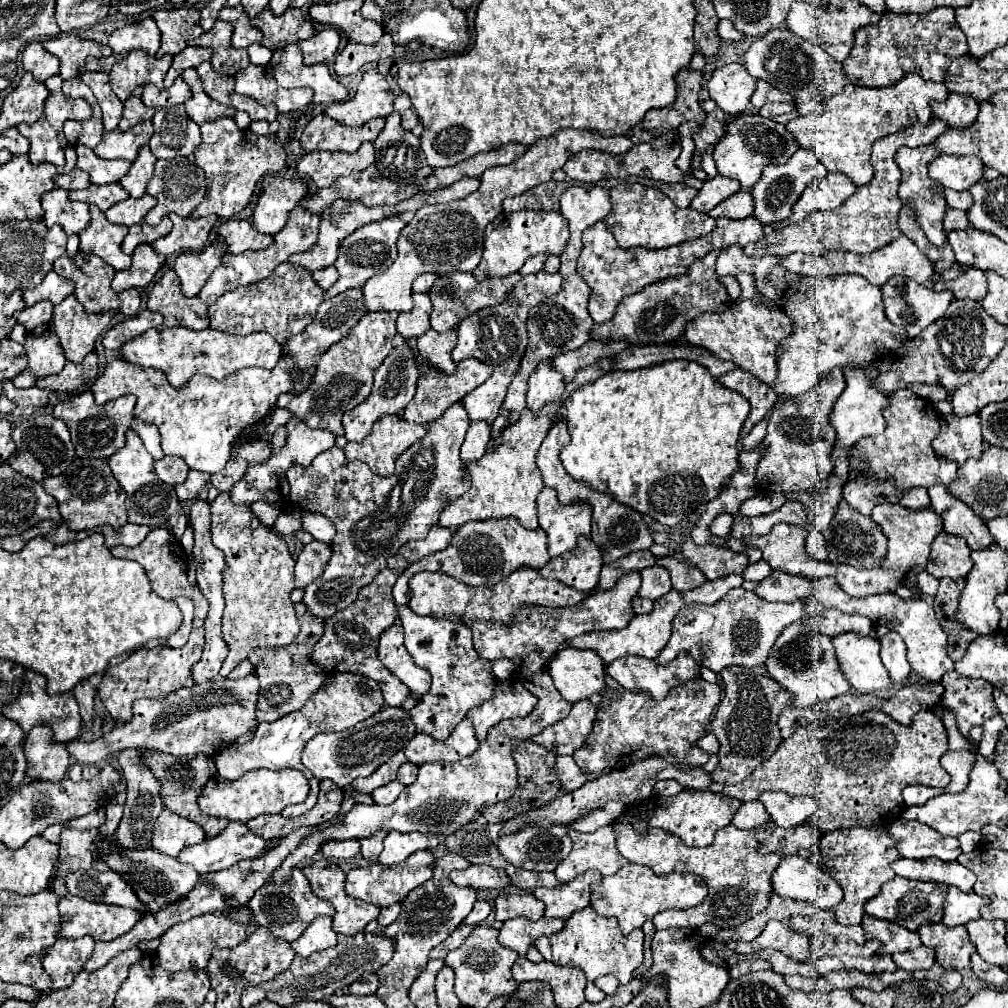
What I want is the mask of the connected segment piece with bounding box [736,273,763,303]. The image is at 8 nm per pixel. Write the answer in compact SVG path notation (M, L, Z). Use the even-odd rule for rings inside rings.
M740 273L736 276L736 279L740 283L742 289L741 296L743 296L743 300L755 298L759 303L763 303L763 299L761 299L759 293L757 293L752 273Z

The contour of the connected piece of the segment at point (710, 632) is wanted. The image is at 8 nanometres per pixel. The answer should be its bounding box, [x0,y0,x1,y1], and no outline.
[653,587,823,673]

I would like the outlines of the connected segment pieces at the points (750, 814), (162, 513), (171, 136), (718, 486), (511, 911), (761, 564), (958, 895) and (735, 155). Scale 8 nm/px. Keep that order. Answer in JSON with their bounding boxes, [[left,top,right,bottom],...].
[[731,801,771,829],[109,429,187,539],[149,105,201,159],[561,359,751,525],[495,893,545,921],[743,559,771,583],[943,887,983,927],[713,113,799,189]]

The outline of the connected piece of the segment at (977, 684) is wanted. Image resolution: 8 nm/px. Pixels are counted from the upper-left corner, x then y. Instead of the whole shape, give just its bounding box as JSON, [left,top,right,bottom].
[941,671,999,737]

